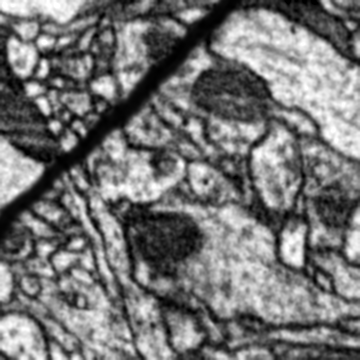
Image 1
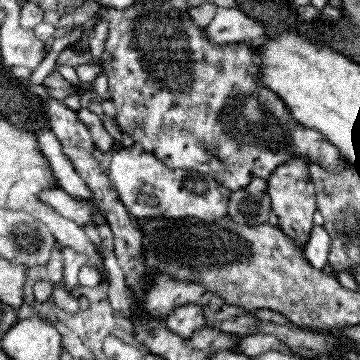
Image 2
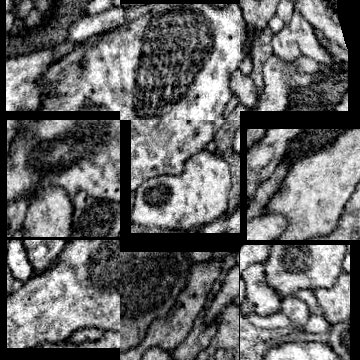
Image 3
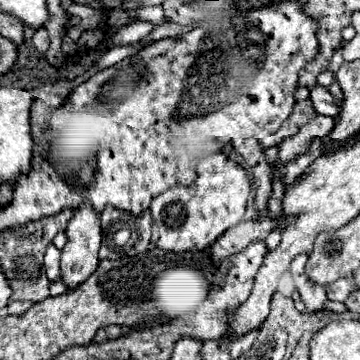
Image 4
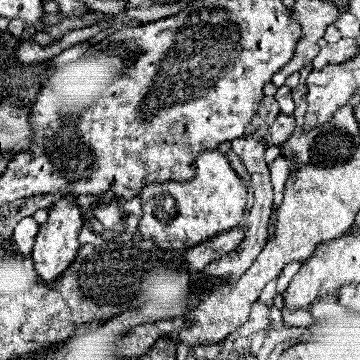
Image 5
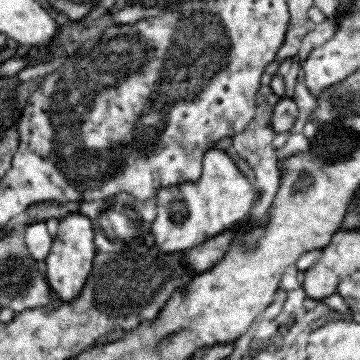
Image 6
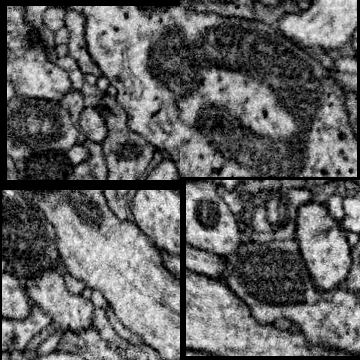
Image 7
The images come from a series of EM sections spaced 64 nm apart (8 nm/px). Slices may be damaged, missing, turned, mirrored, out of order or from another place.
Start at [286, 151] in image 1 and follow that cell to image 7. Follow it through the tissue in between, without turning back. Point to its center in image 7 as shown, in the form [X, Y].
[325, 246]

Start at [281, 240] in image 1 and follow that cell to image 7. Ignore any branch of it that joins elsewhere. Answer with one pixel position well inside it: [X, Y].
[357, 218]

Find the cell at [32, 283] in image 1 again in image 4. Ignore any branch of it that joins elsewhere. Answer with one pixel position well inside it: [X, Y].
[336, 292]

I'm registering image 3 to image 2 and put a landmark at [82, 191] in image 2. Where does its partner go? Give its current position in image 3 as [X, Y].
[256, 214]

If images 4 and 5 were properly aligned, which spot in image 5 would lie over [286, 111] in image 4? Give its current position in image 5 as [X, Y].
[251, 108]

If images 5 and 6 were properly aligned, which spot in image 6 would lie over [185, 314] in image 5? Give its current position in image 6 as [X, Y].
[203, 311]

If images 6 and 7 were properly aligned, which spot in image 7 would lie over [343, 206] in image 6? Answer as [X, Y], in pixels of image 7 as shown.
[47, 229]

